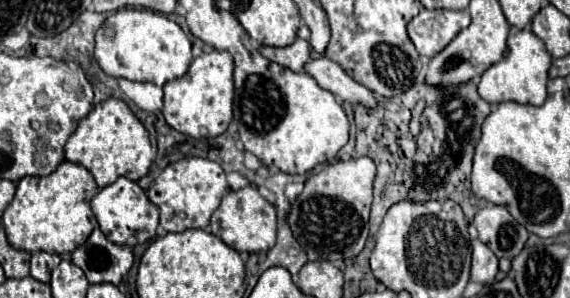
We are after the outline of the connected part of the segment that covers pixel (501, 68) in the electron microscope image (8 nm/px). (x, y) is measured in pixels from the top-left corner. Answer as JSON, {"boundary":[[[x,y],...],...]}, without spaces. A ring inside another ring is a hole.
{"boundary":[[[517,31],[511,33],[507,39],[507,55],[491,65],[483,75],[479,83],[479,95],[493,105],[515,101],[521,105],[543,105],[547,97],[547,81],[549,81],[549,67],[551,67],[551,55],[547,53],[543,41],[535,37],[531,31]]]}

